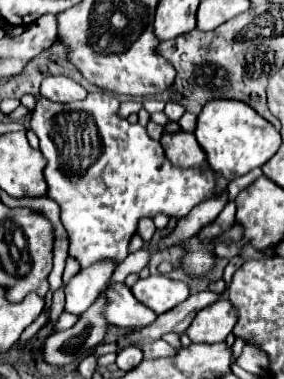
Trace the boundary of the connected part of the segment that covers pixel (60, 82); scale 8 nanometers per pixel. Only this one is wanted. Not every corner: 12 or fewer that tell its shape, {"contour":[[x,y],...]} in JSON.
{"contour":[[47,77],[41,95],[69,103],[85,99],[87,91],[67,77]]}

